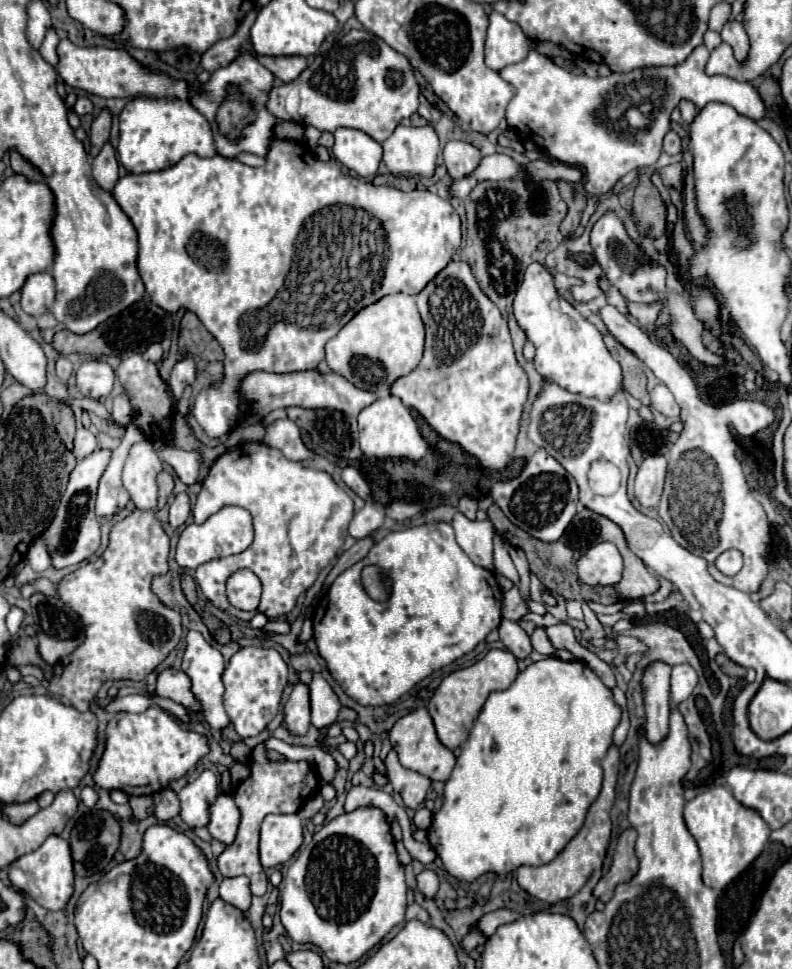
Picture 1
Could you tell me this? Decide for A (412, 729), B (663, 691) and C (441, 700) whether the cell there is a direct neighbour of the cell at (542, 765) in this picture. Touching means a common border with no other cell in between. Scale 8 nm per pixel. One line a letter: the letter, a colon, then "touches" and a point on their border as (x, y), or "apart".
A: touches (451, 772)
B: apart
C: touches (483, 705)

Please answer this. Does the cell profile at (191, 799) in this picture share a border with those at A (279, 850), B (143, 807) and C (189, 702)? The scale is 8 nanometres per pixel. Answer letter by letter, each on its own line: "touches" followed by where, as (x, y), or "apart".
A: apart
B: apart
C: apart

